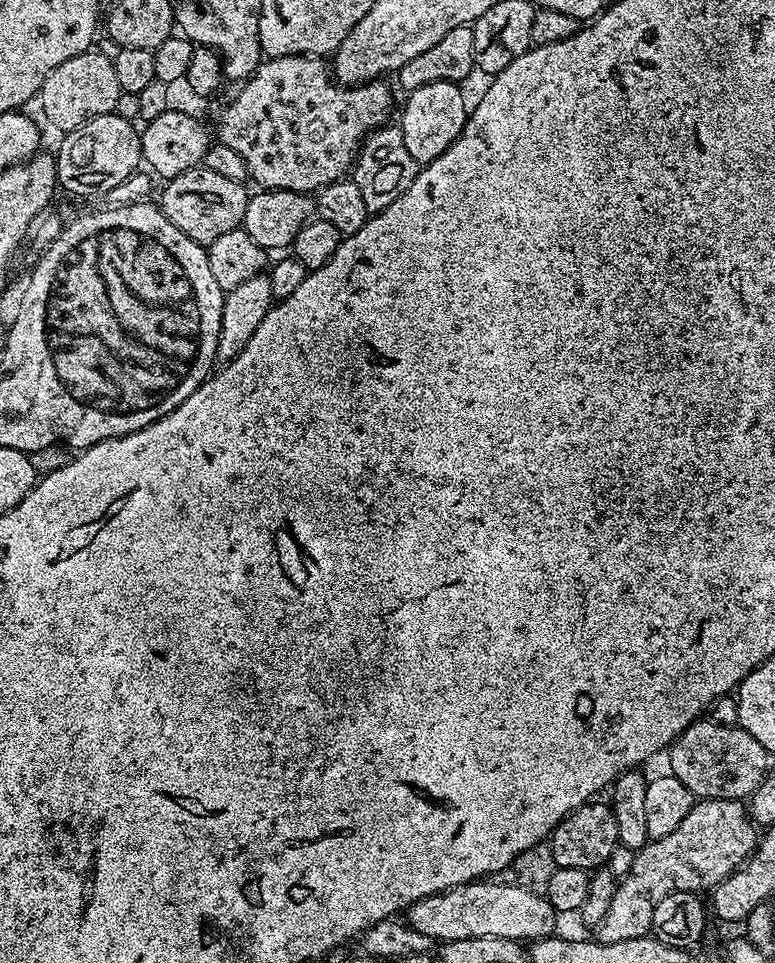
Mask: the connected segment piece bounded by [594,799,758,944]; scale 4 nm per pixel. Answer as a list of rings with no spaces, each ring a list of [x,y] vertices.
[[[701,799],[693,803],[690,814],[682,820],[674,834],[666,834],[666,838],[649,839],[643,849],[637,851],[633,858],[630,872],[619,881],[610,908],[606,916],[594,928],[595,939],[601,944],[610,942],[630,942],[630,938],[642,938],[653,931],[655,907],[672,892],[703,893],[705,890],[717,888],[728,877],[739,872],[756,851],[758,843],[758,825],[749,815],[749,809],[740,800],[708,800]]]

